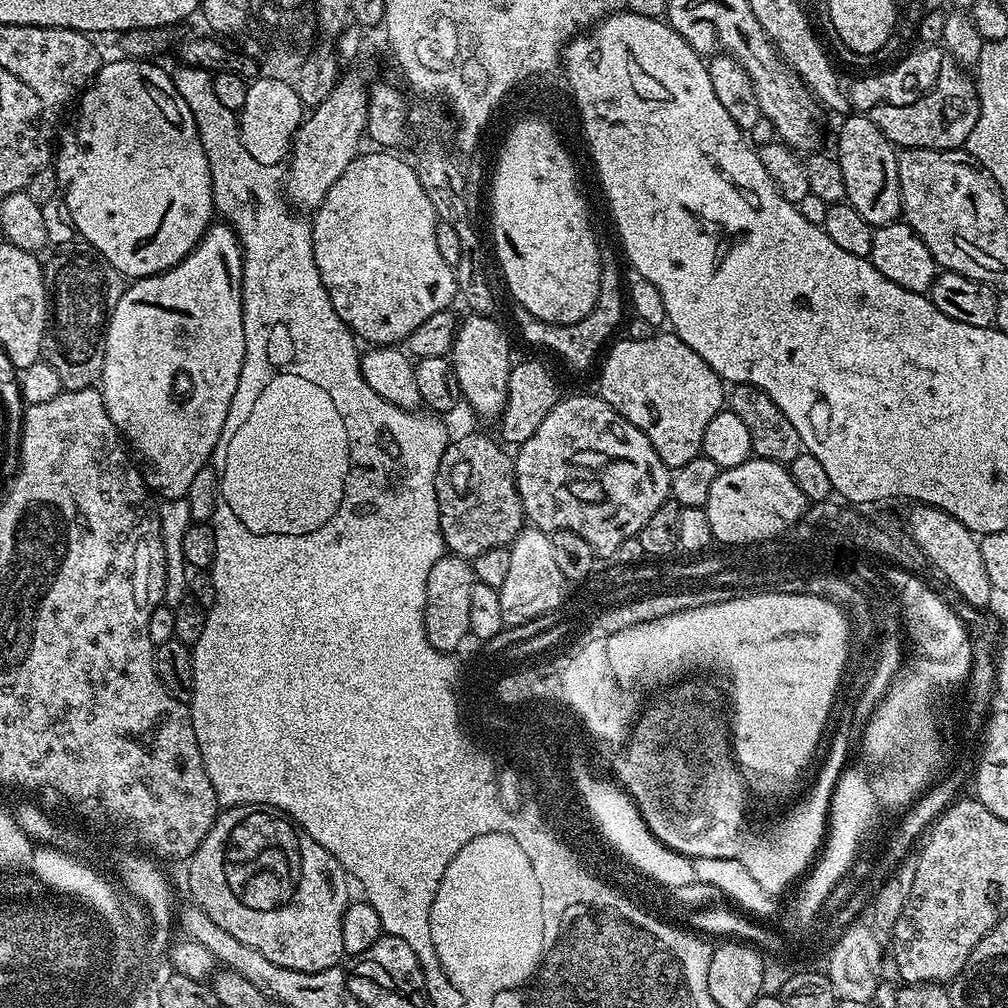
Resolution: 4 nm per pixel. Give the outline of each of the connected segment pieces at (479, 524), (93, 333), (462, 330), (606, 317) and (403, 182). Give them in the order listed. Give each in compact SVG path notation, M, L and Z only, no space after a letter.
M472 432L469 436L460 436L449 443L448 449L442 454L442 462L438 466L438 474L436 475L436 497L438 498L438 514L440 515L440 529L442 530L442 538L444 539L444 547L453 556L463 556L465 560L472 562L474 559L487 551L495 548L503 548L511 545L517 535L526 527L526 517L524 515L524 507L520 501L520 495L516 489L516 470L514 460L511 455L508 456L503 452L505 449L499 443L495 444L488 436L483 436L480 432Z
M61 251L49 264L43 265L44 287L48 290L50 319L48 330L44 334L42 356L50 366L54 366L58 378L62 378L62 386L66 392L90 388L101 383L104 375L104 343L108 337L108 319L111 318L114 306L126 287L125 277L121 276L120 271L107 260L96 254L87 256L84 252L74 251Z
M468 314L456 329L450 359L458 378L463 403L472 407L476 416L484 420L499 421L508 401L508 383L512 373L511 354L513 345L508 345L508 336L500 329L498 321L491 315Z
M605 251L602 260L600 293L596 299L594 310L590 310L590 314L586 314L586 318L582 318L576 324L545 326L543 322L531 316L524 308L517 307L515 309L516 324L520 327L520 332L524 335L526 343L533 344L536 348L549 348L550 351L557 352L566 363L573 364L576 368L586 367L596 355L598 355L597 357L601 355L602 349L613 339L612 331L618 326L620 328L625 319L624 308L626 312L626 284L620 281L620 268L615 264L616 256L612 252Z
M372 151L376 152L368 152L365 156L364 153L357 155L356 159L350 162L350 166L346 166L342 178L338 178L338 182L334 182L334 186L330 186L326 198L321 202L320 207L315 209L314 215L310 220L314 262L318 266L318 274L322 278L322 286L326 286L328 297L338 314L338 318L342 318L342 322L351 330L352 335L361 341L369 340L367 343L372 346L396 346L401 342L407 341L408 335L418 326L422 326L422 322L426 322L426 318L430 318L430 314L438 314L445 311L449 307L448 303L452 299L457 299L456 273L453 265L445 262L442 254L438 254L438 238L436 237L438 215L431 204L430 198L427 197L426 190L422 188L413 165L409 161L399 160L398 157L392 156L396 154L391 151Z

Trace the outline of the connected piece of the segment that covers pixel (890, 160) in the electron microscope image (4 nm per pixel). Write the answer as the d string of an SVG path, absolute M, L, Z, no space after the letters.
M849 114L839 122L840 141L834 152L842 166L842 182L846 182L846 203L873 226L897 223L902 216L897 149L870 118Z

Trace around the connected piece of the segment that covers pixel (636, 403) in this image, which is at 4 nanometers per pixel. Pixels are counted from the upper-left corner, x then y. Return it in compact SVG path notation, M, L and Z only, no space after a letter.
M671 331L641 341L618 340L607 349L608 357L607 352L603 357L600 399L650 438L650 446L669 470L686 466L703 453L706 426L725 407L725 381Z

